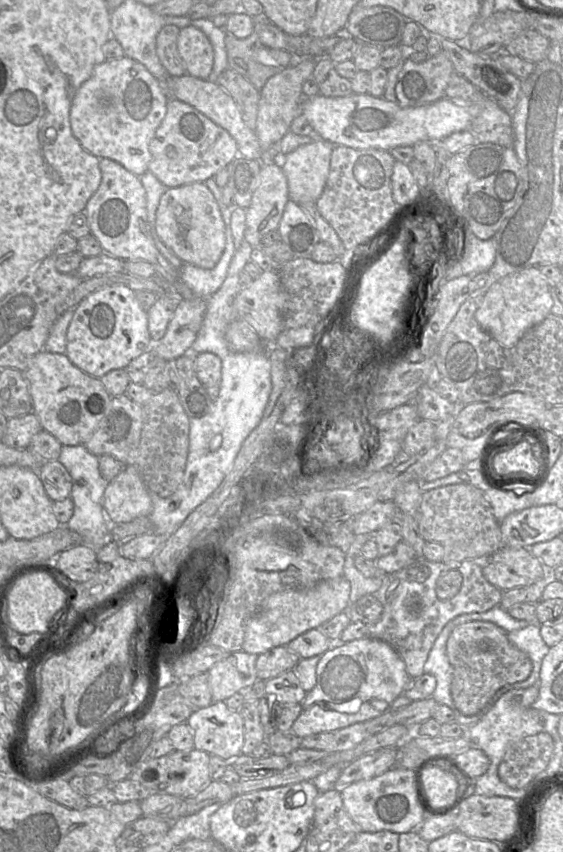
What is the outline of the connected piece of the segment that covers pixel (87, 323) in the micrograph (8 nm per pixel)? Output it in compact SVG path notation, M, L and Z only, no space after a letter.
M123 284L103 287L83 299L75 308L66 335L66 356L84 373L101 378L116 369L125 369L129 363L150 350L153 340L148 329L148 316L136 296L136 292Z

